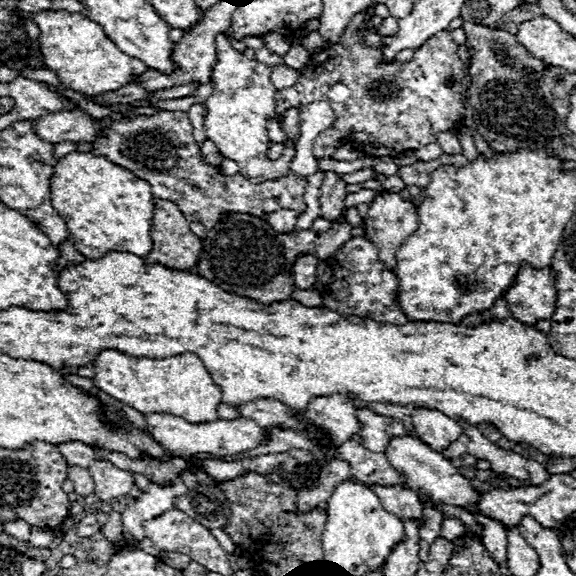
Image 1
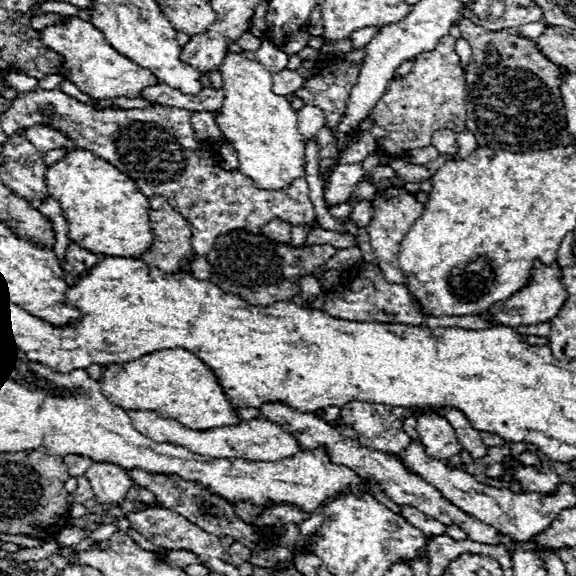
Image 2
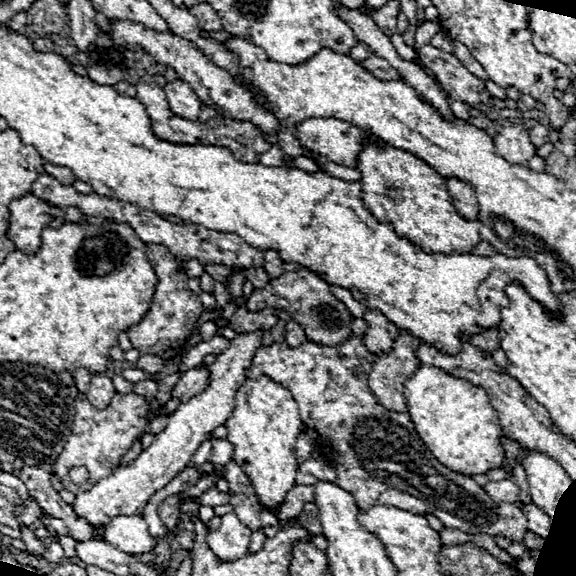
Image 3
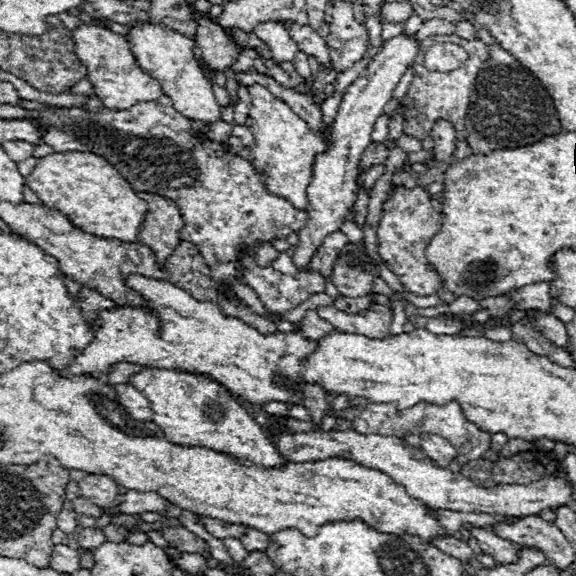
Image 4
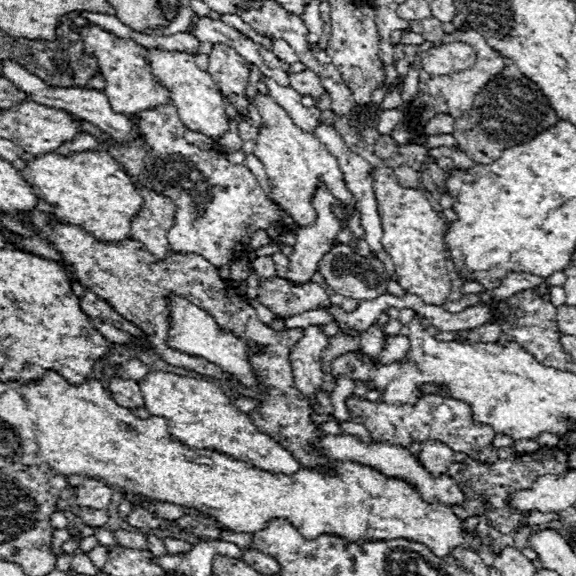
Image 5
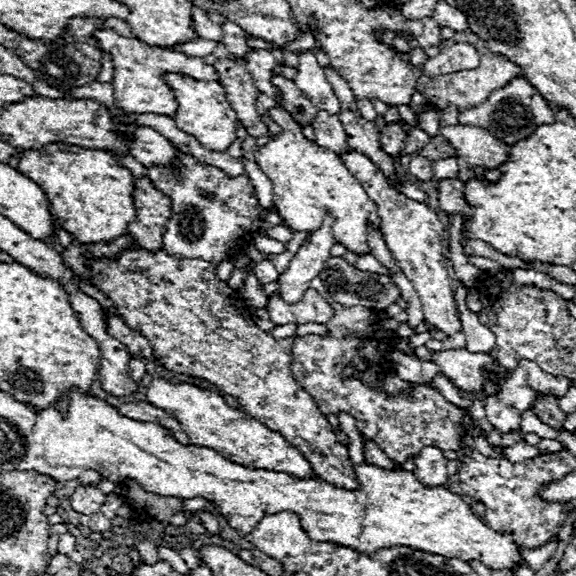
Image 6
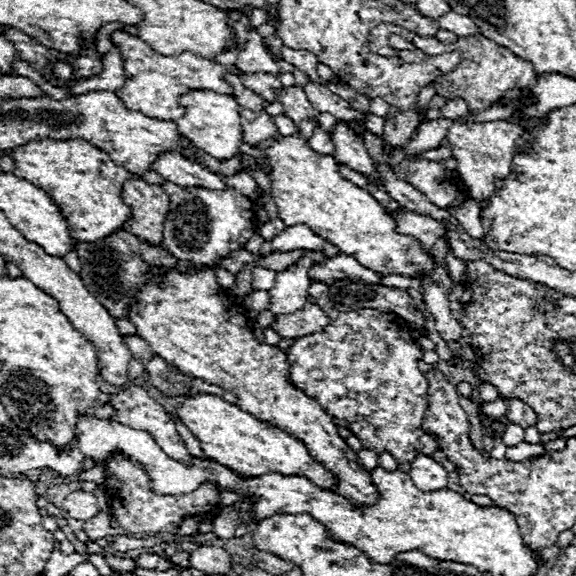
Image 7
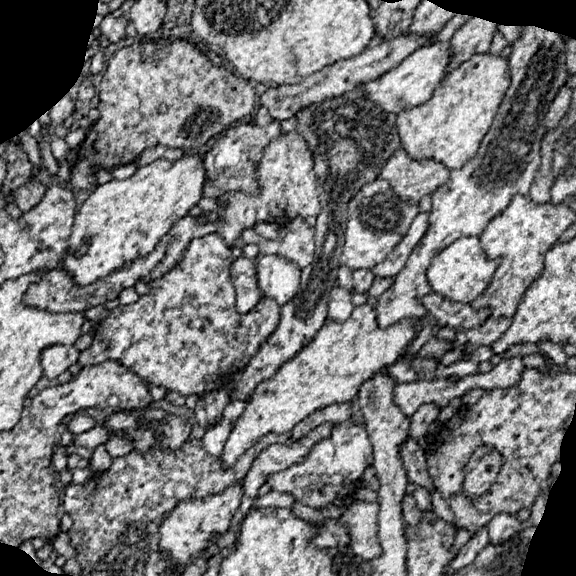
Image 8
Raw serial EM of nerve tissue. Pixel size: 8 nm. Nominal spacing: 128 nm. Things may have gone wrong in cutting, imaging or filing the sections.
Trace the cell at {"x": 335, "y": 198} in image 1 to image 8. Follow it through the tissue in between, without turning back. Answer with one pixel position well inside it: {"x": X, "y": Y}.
{"x": 414, "y": 462}

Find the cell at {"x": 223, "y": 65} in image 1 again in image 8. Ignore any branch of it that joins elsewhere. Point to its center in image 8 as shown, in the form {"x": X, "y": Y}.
{"x": 330, "y": 369}

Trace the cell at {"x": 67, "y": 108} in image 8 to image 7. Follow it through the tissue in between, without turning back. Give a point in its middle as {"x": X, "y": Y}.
{"x": 210, "y": 560}

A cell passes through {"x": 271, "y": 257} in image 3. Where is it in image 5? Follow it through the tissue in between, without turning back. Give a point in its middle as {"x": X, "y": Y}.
{"x": 306, "y": 361}

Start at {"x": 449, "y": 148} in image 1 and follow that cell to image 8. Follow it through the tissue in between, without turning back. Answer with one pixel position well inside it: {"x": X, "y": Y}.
{"x": 412, "y": 515}

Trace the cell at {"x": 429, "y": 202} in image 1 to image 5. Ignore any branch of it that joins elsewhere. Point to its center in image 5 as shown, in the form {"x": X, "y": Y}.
{"x": 526, "y": 213}

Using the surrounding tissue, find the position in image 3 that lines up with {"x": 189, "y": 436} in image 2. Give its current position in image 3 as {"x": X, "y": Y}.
{"x": 421, "y": 169}

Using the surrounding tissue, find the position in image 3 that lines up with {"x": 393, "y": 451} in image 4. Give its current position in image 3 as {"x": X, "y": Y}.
{"x": 227, "y": 104}

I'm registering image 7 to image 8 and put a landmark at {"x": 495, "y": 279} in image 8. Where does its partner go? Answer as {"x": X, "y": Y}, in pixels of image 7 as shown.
{"x": 213, "y": 95}

